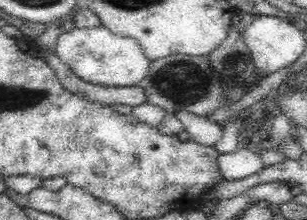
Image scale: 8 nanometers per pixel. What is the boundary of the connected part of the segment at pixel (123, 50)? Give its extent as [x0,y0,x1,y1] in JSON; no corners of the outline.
[53,27,150,87]

